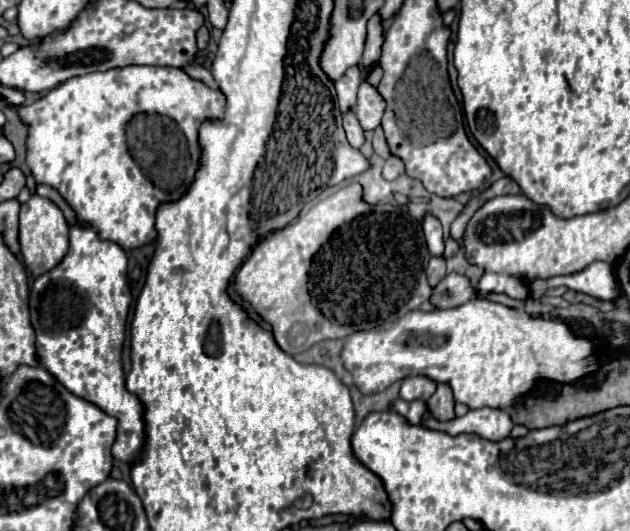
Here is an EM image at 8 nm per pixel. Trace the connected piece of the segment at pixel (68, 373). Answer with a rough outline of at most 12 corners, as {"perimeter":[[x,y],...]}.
{"perimeter":[[71,225],[69,253],[33,283],[43,365],[117,417],[115,459],[145,445],[119,353],[128,261]]}

